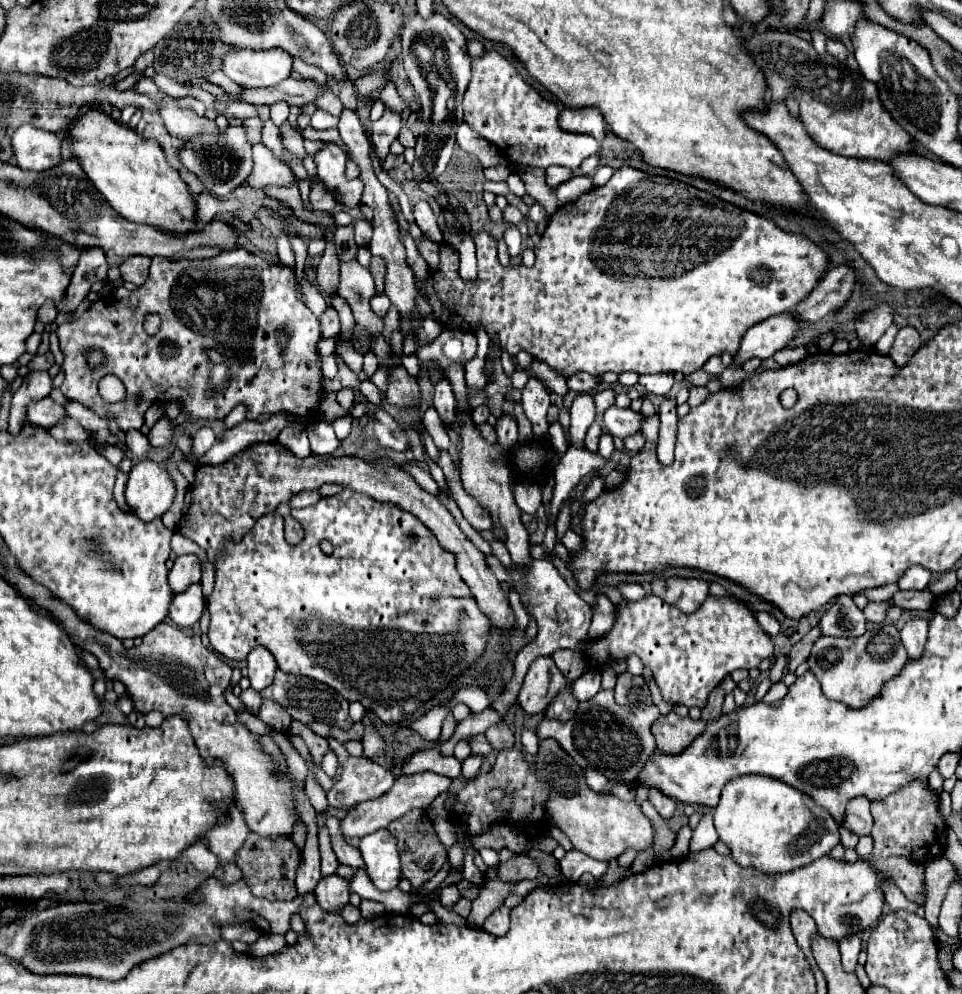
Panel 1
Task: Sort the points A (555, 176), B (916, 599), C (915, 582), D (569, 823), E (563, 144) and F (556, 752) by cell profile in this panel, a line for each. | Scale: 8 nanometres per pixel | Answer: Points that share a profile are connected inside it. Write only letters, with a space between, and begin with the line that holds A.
A
B
C
D F
E

